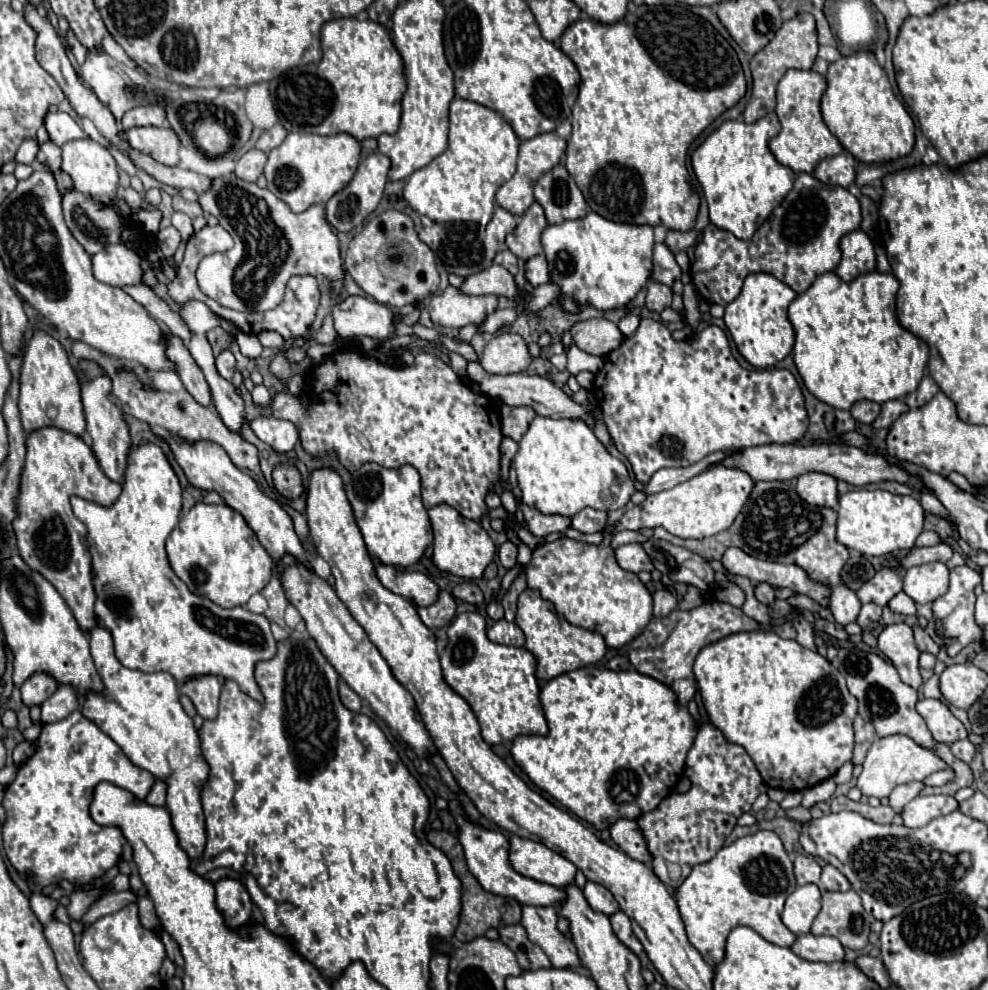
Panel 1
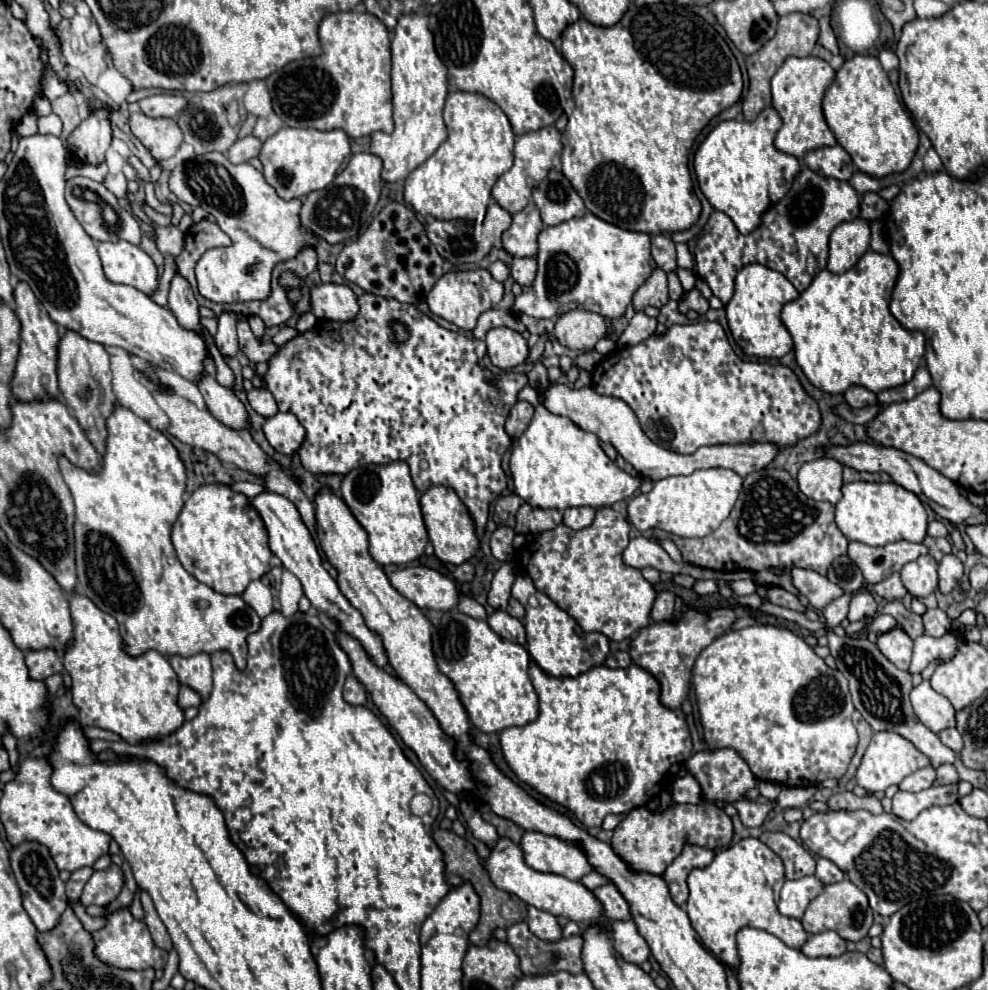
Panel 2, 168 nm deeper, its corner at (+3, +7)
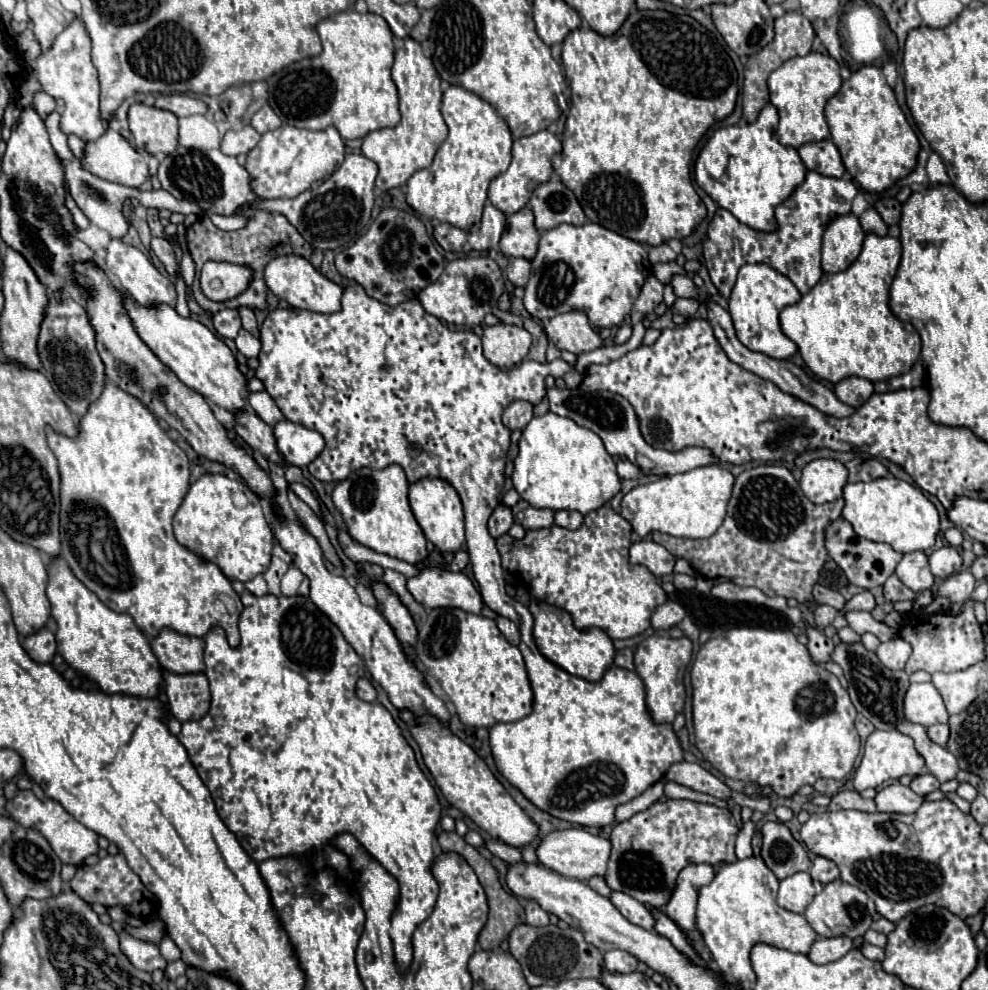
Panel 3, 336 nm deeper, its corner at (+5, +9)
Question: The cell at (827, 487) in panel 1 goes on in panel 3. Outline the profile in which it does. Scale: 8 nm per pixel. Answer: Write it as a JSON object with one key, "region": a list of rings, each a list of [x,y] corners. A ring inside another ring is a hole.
{"region":[[[835,459],[811,461],[801,475],[801,489],[813,503],[829,503],[843,495],[847,483],[847,469]]]}

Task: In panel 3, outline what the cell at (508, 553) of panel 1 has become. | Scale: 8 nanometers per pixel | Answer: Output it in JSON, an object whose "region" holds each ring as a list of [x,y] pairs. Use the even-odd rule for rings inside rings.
{"region":[[[501,503],[501,505],[493,511],[493,515],[489,517],[489,533],[491,533],[493,539],[497,539],[497,537],[505,535],[505,533],[511,529],[511,525],[513,525],[511,509]]]}

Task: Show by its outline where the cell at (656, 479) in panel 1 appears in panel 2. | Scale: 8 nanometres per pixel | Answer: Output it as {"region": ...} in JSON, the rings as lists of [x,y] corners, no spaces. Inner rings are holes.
{"region":[[[526,385],[518,394],[518,400],[525,400],[535,408],[535,415],[527,427],[527,431],[517,439],[517,447],[513,449],[511,455],[511,473],[515,481],[515,493],[529,503],[531,507],[541,507],[541,509],[567,509],[567,507],[581,507],[589,505],[593,509],[599,507],[611,507],[617,501],[623,501],[631,497],[643,481],[649,481],[645,475],[631,477],[623,469],[619,469],[601,449],[597,435],[587,433],[579,429],[571,419],[559,417],[549,413],[545,407],[541,407],[538,400],[538,393],[531,385]]]}

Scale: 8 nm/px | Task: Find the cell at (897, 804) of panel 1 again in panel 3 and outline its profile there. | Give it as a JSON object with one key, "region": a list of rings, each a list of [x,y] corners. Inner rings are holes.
{"region":[[[923,773],[911,781],[911,789],[919,795],[927,795],[927,793],[939,789],[939,781],[931,773]]]}

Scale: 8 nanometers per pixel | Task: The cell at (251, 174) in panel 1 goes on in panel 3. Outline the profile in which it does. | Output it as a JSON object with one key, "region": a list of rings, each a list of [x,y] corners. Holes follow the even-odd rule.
{"region":[[[243,125],[237,131],[227,131],[223,141],[221,141],[221,151],[225,155],[239,155],[239,153],[249,153],[257,143],[259,143],[261,135],[251,127],[251,125]]]}

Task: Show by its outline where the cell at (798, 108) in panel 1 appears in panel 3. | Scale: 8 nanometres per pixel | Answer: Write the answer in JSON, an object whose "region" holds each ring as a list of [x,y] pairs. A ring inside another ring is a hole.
{"region":[[[809,53],[805,57],[795,57],[785,61],[769,75],[769,101],[779,109],[779,141],[781,145],[801,147],[811,141],[829,139],[829,127],[823,115],[825,103],[839,91],[841,75],[839,63],[821,53]]]}

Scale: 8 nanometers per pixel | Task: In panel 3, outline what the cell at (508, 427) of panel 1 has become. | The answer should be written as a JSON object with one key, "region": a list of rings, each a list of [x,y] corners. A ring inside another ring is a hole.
{"region":[[[513,401],[505,413],[503,413],[503,423],[507,429],[525,429],[525,425],[533,419],[533,405],[529,401]]]}

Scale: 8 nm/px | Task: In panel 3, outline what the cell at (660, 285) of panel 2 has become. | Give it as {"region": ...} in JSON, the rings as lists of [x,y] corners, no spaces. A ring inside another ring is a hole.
{"region":[[[649,275],[637,301],[633,303],[633,309],[631,309],[631,321],[633,325],[641,323],[643,317],[647,313],[651,313],[659,303],[663,301],[663,283],[655,277],[655,275]]]}

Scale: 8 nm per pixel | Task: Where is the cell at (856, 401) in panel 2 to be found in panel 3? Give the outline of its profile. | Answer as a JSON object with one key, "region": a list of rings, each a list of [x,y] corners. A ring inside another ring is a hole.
{"region":[[[847,377],[835,385],[835,395],[845,405],[859,407],[873,395],[873,383],[861,377]]]}

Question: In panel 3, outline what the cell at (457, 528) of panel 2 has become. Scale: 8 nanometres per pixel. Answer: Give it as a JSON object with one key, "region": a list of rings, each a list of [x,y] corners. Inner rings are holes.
{"region":[[[433,477],[433,479],[419,479],[415,483],[409,483],[409,505],[413,509],[413,515],[417,517],[417,523],[421,525],[425,537],[435,543],[439,551],[457,551],[465,541],[465,529],[463,529],[463,507],[457,491],[451,483],[445,479]]]}

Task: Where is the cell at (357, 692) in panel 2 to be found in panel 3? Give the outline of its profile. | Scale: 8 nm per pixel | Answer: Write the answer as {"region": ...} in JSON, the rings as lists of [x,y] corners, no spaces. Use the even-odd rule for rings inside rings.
{"region":[[[359,679],[359,683],[357,683],[357,697],[363,699],[363,701],[375,701],[377,691],[375,691],[375,687],[371,685],[369,679]]]}

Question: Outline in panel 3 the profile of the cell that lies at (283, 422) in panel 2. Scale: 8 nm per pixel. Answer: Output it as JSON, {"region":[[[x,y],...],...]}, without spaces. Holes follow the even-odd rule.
{"region":[[[279,421],[273,427],[273,433],[277,437],[277,447],[283,453],[285,461],[289,465],[307,467],[311,461],[319,457],[319,453],[325,449],[325,439],[321,433],[311,431],[303,425],[291,423],[291,421]]]}

